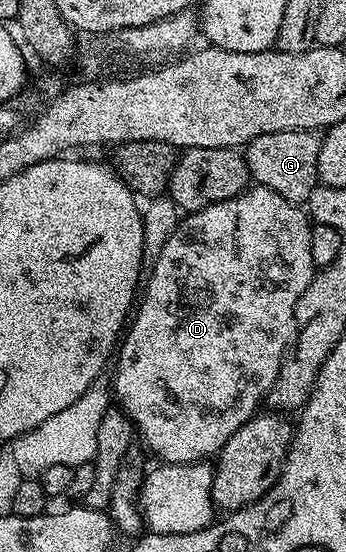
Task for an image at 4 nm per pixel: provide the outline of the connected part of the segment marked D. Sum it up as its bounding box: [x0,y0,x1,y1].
[112,187,316,465]

